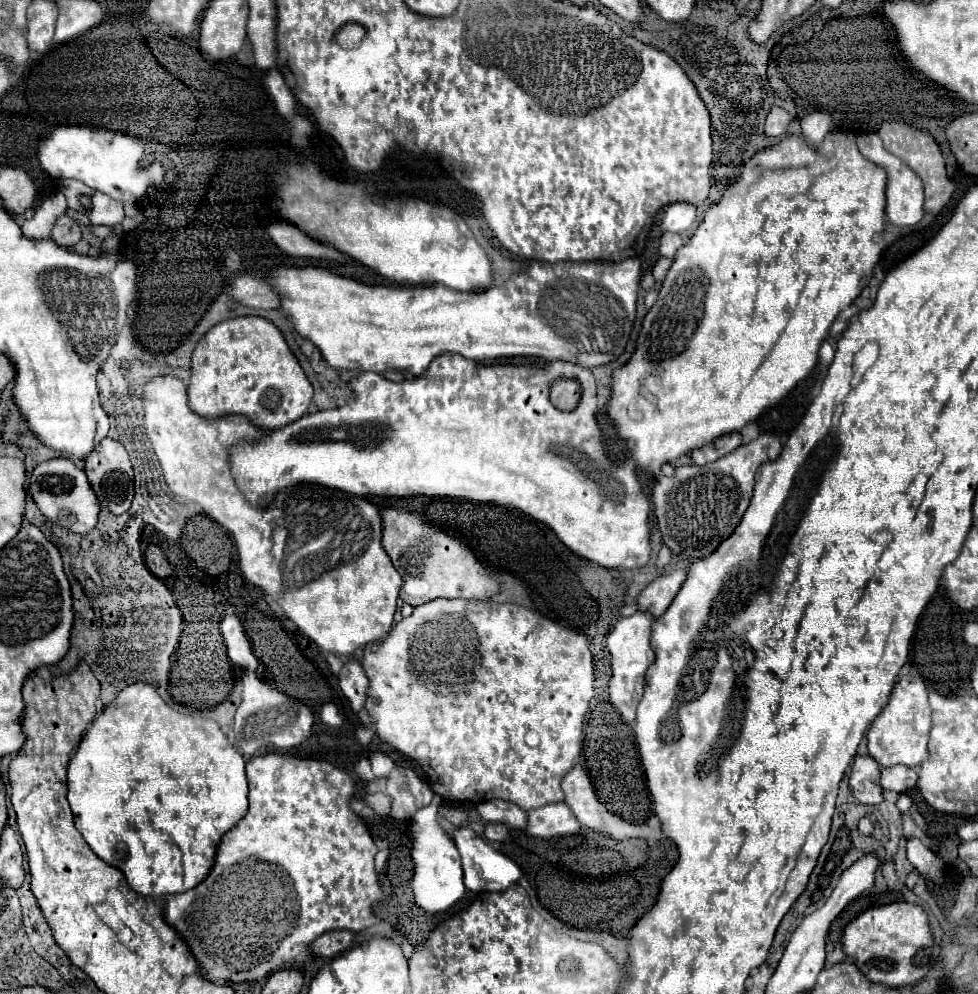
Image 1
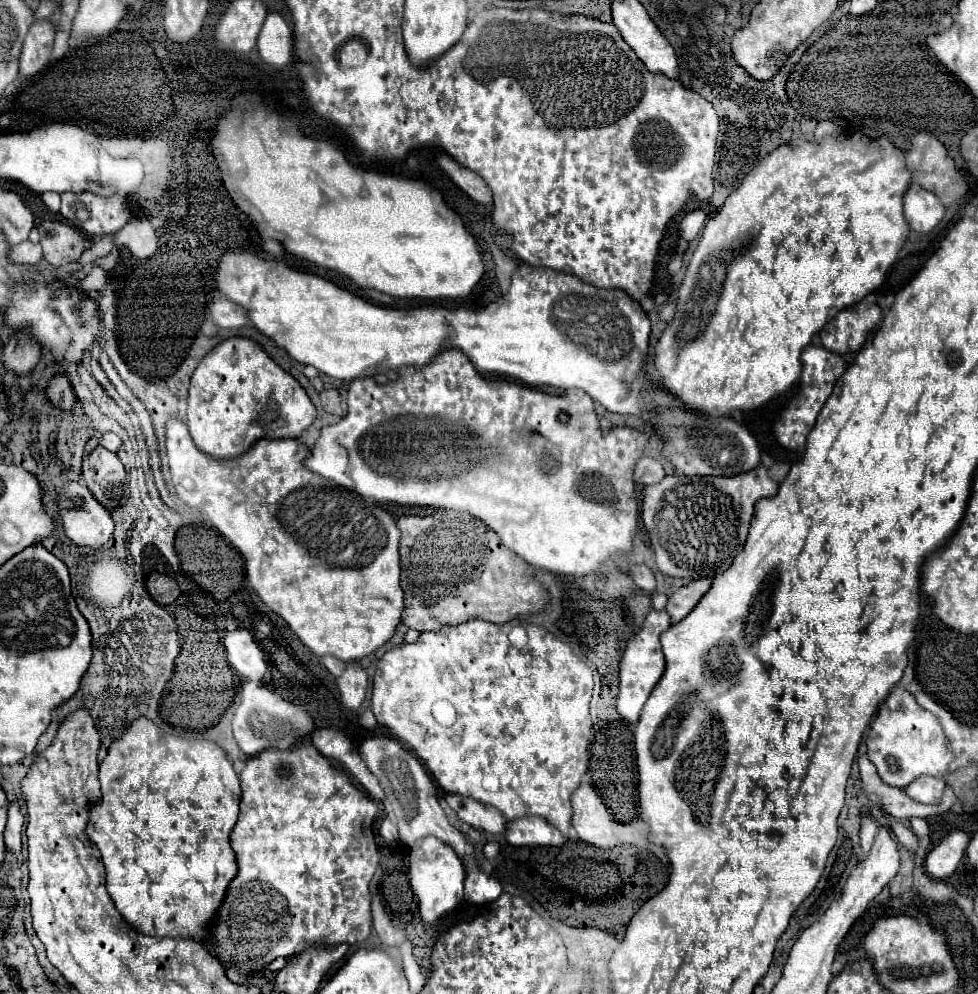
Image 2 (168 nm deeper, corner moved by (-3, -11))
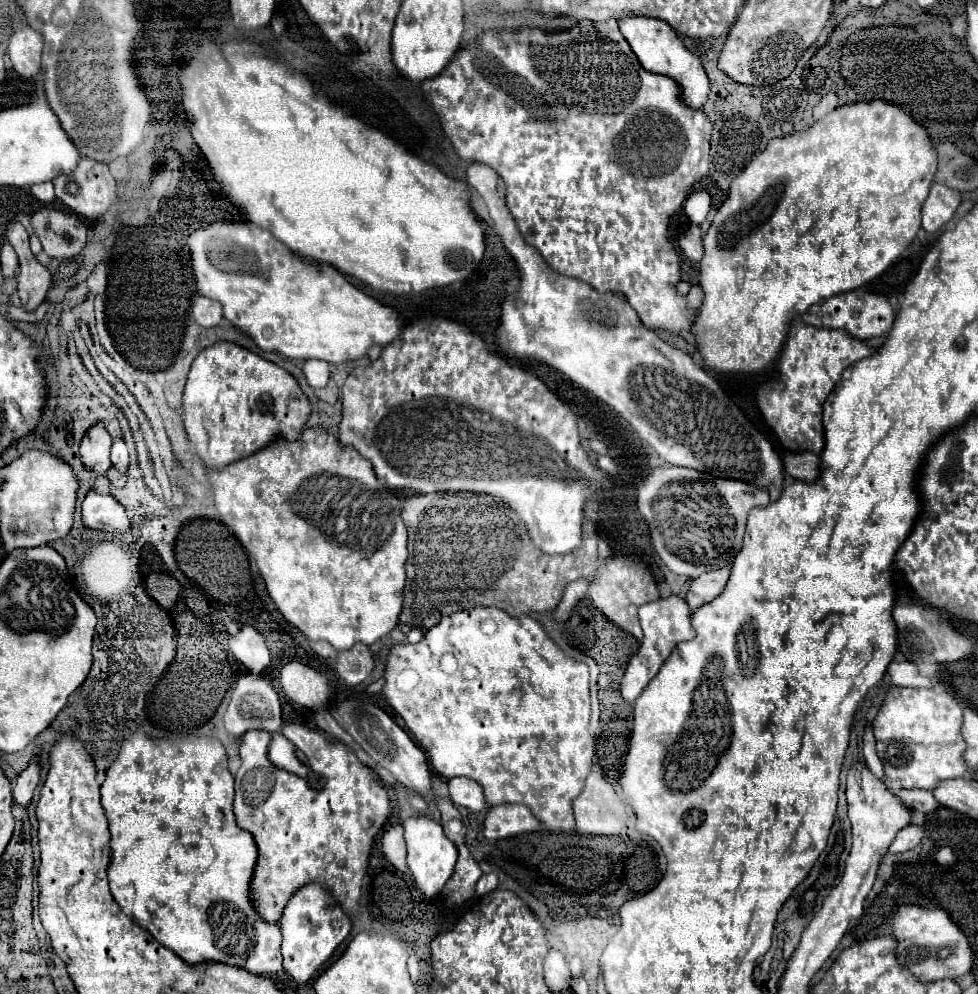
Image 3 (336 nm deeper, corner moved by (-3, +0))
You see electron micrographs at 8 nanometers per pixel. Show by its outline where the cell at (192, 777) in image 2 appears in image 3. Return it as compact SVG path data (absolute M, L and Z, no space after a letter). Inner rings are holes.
M143 730L133 732L129 740L121 746L115 762L107 770L105 782L101 786L101 806L105 810L107 822L109 822L109 832L111 832L111 864L107 868L109 874L109 888L119 904L119 908L131 916L137 924L147 928L163 946L171 948L181 960L187 964L203 964L203 962L223 962L229 966L245 968L253 974L261 976L271 976L283 970L281 966L281 930L277 922L267 922L263 916L255 910L255 904L249 900L249 880L253 878L253 868L257 864L257 844L249 832L237 828L235 814L233 814L233 776L227 770L227 754L225 748L219 740L215 738L195 738L195 740L185 740L185 742L175 742L175 740L153 740L149 738Z

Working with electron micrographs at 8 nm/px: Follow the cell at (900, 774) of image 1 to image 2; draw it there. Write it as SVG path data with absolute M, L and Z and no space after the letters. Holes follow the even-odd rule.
M921 777L921 779L913 779L913 783L909 783L909 787L905 787L903 791L919 801L919 803L937 803L941 799L945 781L937 779L937 777Z

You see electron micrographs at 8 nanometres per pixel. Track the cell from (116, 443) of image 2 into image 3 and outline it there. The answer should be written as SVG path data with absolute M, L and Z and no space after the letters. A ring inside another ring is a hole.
M123 440L113 442L111 464L113 464L113 468L119 470L119 472L127 472L127 466L129 466L129 454L127 454L127 446L125 446Z

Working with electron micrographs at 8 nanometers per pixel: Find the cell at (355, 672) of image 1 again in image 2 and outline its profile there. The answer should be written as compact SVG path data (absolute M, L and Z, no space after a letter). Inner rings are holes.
M349 663L337 679L337 687L341 693L341 703L351 711L359 711L367 697L367 673L357 663Z

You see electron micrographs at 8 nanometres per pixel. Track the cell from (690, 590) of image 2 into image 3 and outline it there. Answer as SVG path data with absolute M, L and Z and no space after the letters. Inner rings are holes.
M725 566L721 570L705 572L697 580L691 580L689 592L687 592L689 608L697 610L697 608L705 606L707 602L711 602L713 598L717 598L729 580L729 572L731 572L731 566Z

